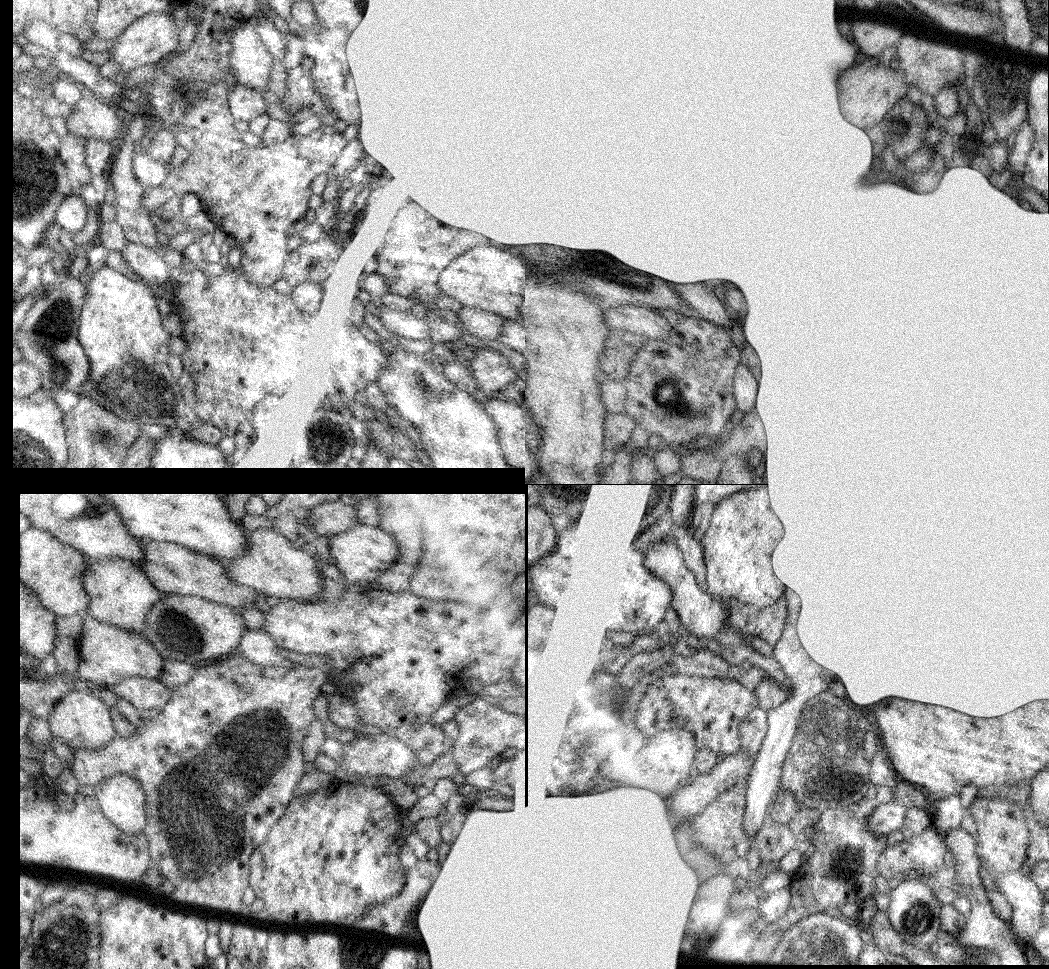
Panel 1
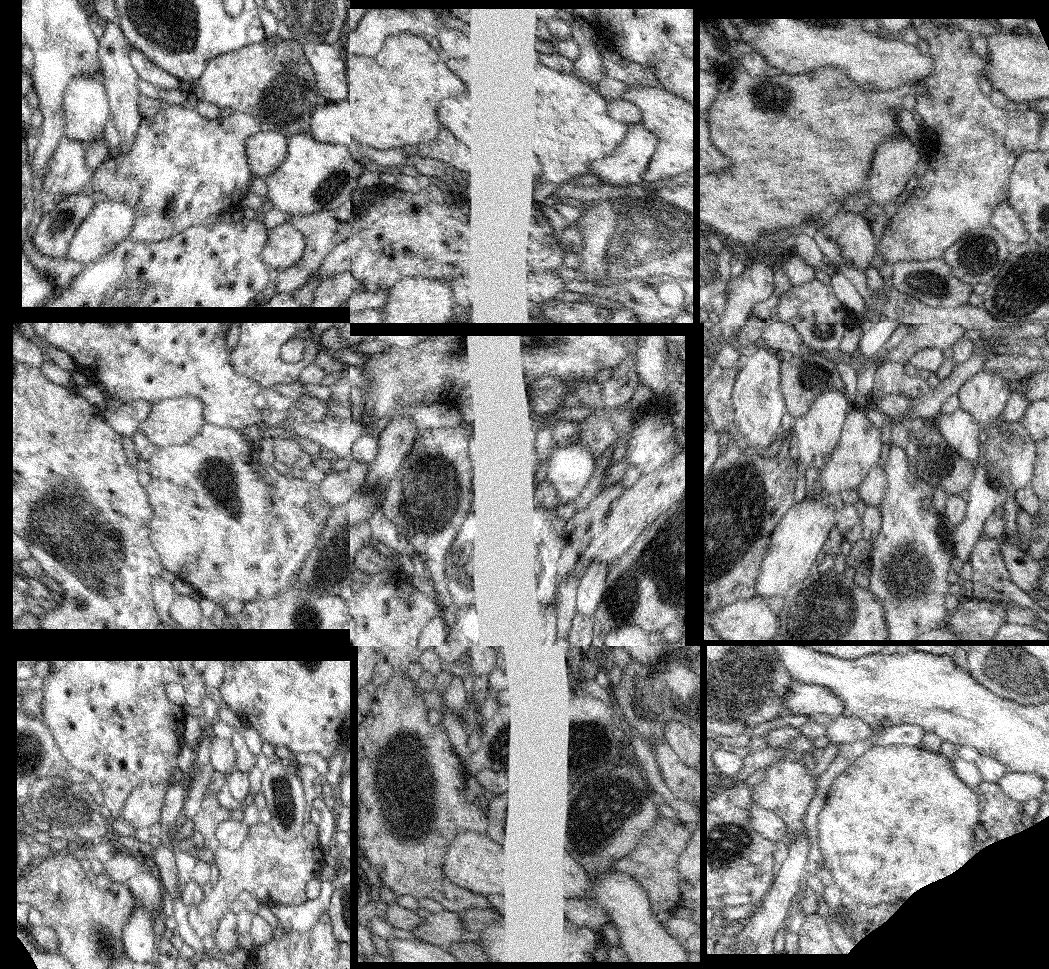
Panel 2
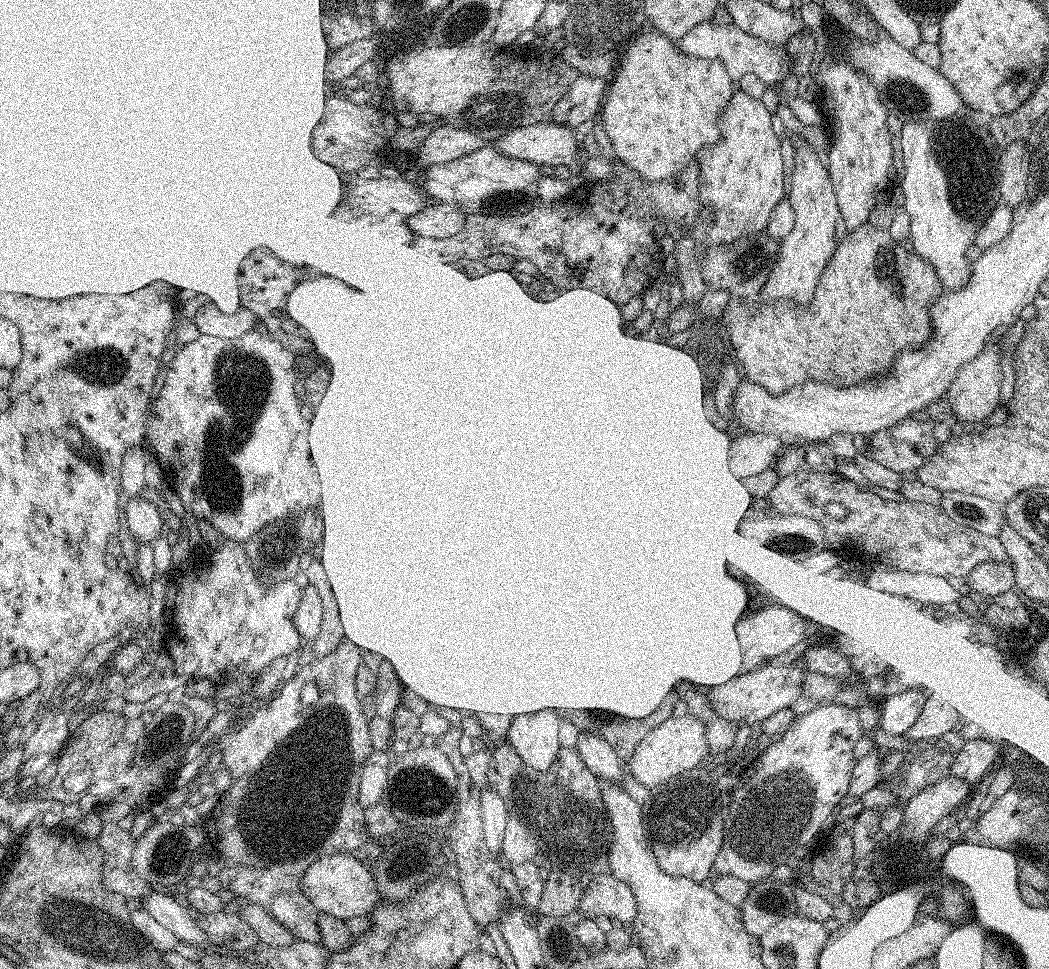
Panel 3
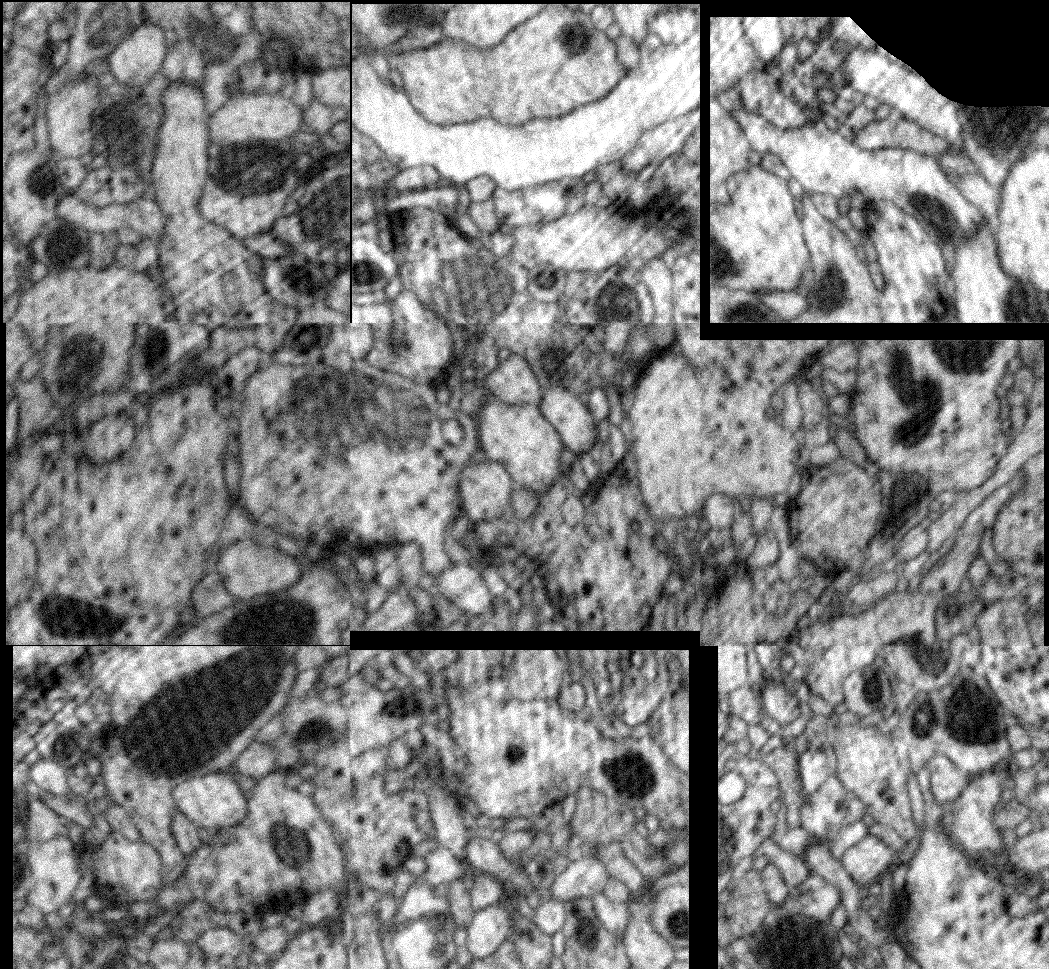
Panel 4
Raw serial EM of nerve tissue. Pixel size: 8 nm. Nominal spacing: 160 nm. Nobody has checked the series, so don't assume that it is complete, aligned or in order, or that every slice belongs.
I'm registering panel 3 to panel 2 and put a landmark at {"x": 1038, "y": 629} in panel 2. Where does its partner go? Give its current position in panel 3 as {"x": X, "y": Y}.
{"x": 839, "y": 924}

